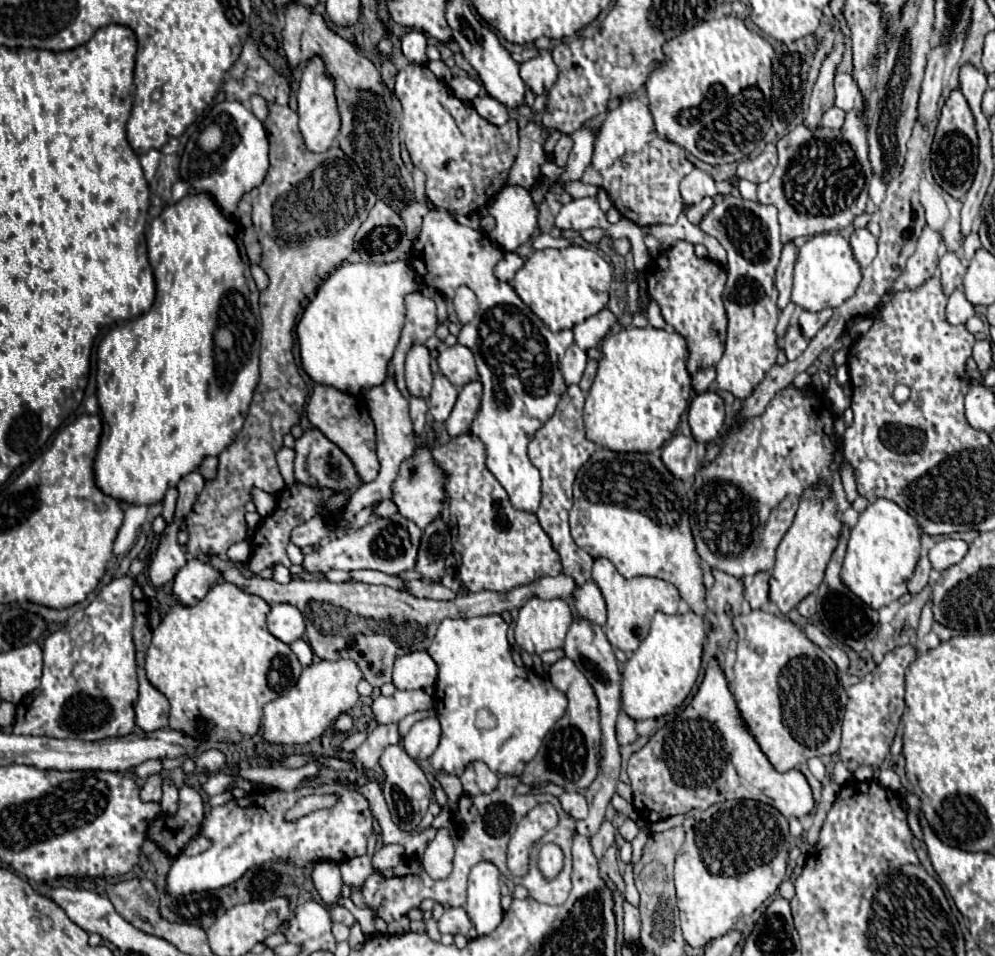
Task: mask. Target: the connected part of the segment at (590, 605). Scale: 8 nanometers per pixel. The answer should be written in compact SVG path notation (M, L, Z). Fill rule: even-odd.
M587 581L585 585L575 589L575 611L579 617L595 623L595 625L605 625L607 621L607 611L605 611L605 601L599 591L599 587L593 581Z

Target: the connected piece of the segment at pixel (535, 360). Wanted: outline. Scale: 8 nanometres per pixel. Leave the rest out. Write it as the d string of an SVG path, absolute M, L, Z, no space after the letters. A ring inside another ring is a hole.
M431 209L423 217L423 227L413 243L411 267L417 277L435 287L447 301L451 323L459 323L453 311L453 295L457 287L469 287L479 301L479 311L473 321L459 323L459 343L475 355L483 397L477 417L469 433L485 445L487 469L507 491L511 505L517 511L535 513L541 503L539 469L527 455L527 445L543 427L545 419L557 409L567 385L559 371L559 357L574 343L572 330L552 332L543 321L519 299L511 285L497 281L493 267L501 261L503 251L491 243L483 231L469 229L451 219L445 209Z

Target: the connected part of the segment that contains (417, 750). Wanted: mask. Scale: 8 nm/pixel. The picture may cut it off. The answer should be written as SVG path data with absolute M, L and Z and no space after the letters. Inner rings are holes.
M437 717L417 721L409 729L409 733L403 737L403 749L415 761L429 759L439 745L439 735L441 735L441 727L439 727Z

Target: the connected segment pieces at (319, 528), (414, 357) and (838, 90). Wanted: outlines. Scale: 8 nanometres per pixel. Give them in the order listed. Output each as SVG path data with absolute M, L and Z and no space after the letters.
M313 517L311 521L299 525L291 531L291 543L297 547L315 545L329 533L331 533L331 529L325 529L325 521L321 521L321 517Z
M413 343L405 359L405 379L411 395L429 397L433 383L429 361L431 361L429 349L421 343Z
M837 73L835 75L835 107L843 111L851 111L857 105L857 97L859 97L859 89L853 77L847 73Z

